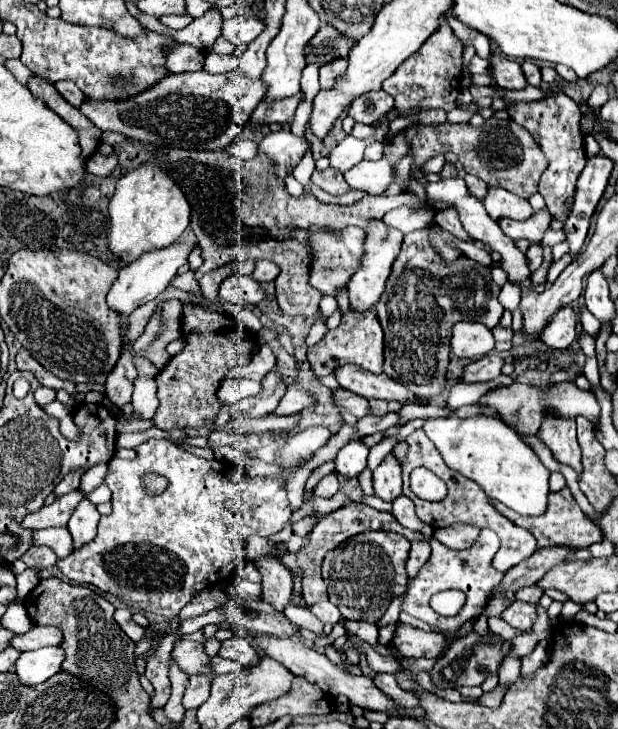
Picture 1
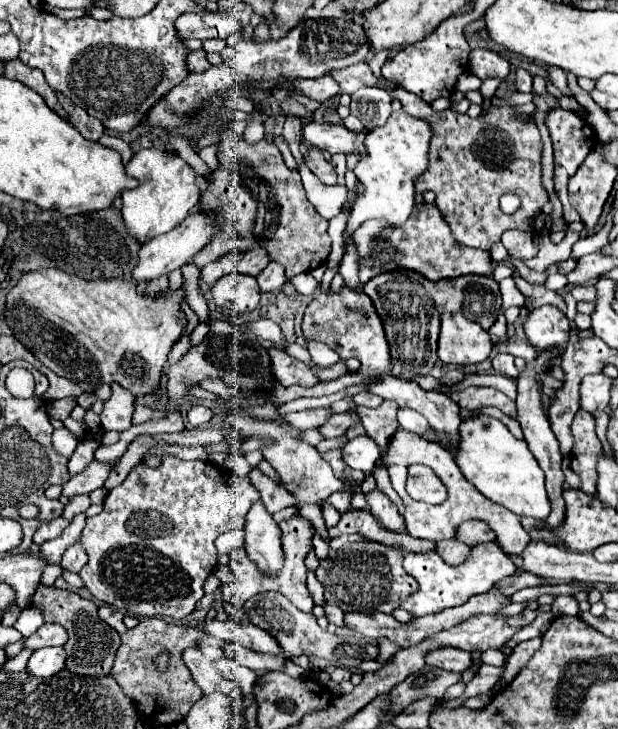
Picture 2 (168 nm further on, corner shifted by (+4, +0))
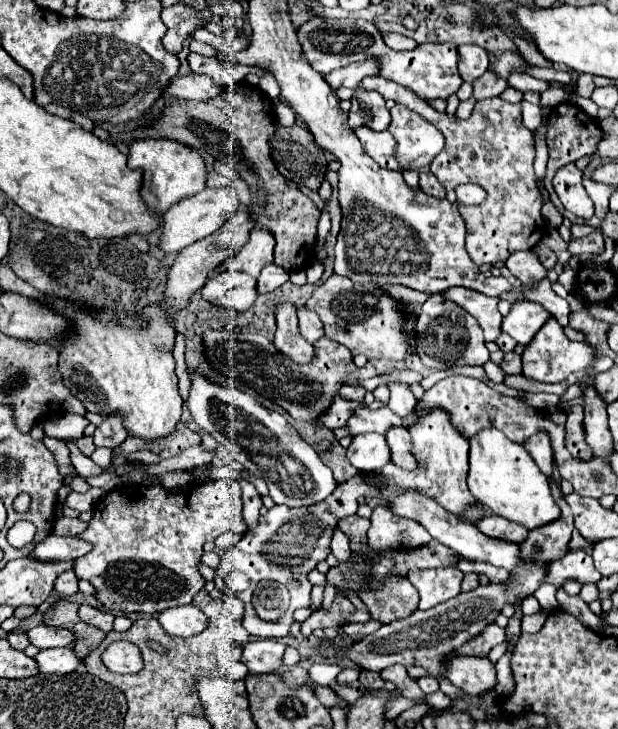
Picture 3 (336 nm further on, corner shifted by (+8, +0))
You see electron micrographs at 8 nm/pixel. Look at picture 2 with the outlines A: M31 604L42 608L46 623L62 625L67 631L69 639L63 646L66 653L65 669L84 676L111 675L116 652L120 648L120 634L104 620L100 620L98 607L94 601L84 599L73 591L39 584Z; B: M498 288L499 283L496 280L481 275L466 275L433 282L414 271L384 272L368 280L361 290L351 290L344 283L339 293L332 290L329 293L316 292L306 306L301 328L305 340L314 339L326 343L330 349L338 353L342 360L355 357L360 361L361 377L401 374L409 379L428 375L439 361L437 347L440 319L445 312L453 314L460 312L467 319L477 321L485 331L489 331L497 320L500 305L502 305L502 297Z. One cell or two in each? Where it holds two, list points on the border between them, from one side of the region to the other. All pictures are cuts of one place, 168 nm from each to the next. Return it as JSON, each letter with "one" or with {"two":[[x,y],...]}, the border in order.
{"A":"one","B":{"two":[[362,289],[371,300],[376,314],[383,322],[384,334],[390,351],[391,373]]}}

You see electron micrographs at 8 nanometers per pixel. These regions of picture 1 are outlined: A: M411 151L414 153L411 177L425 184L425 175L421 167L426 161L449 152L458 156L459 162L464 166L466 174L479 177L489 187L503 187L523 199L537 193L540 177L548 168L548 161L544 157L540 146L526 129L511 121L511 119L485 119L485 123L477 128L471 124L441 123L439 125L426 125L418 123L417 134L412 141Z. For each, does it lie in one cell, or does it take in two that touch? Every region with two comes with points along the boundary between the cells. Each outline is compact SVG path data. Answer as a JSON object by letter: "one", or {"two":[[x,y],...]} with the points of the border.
{"A":"one"}

